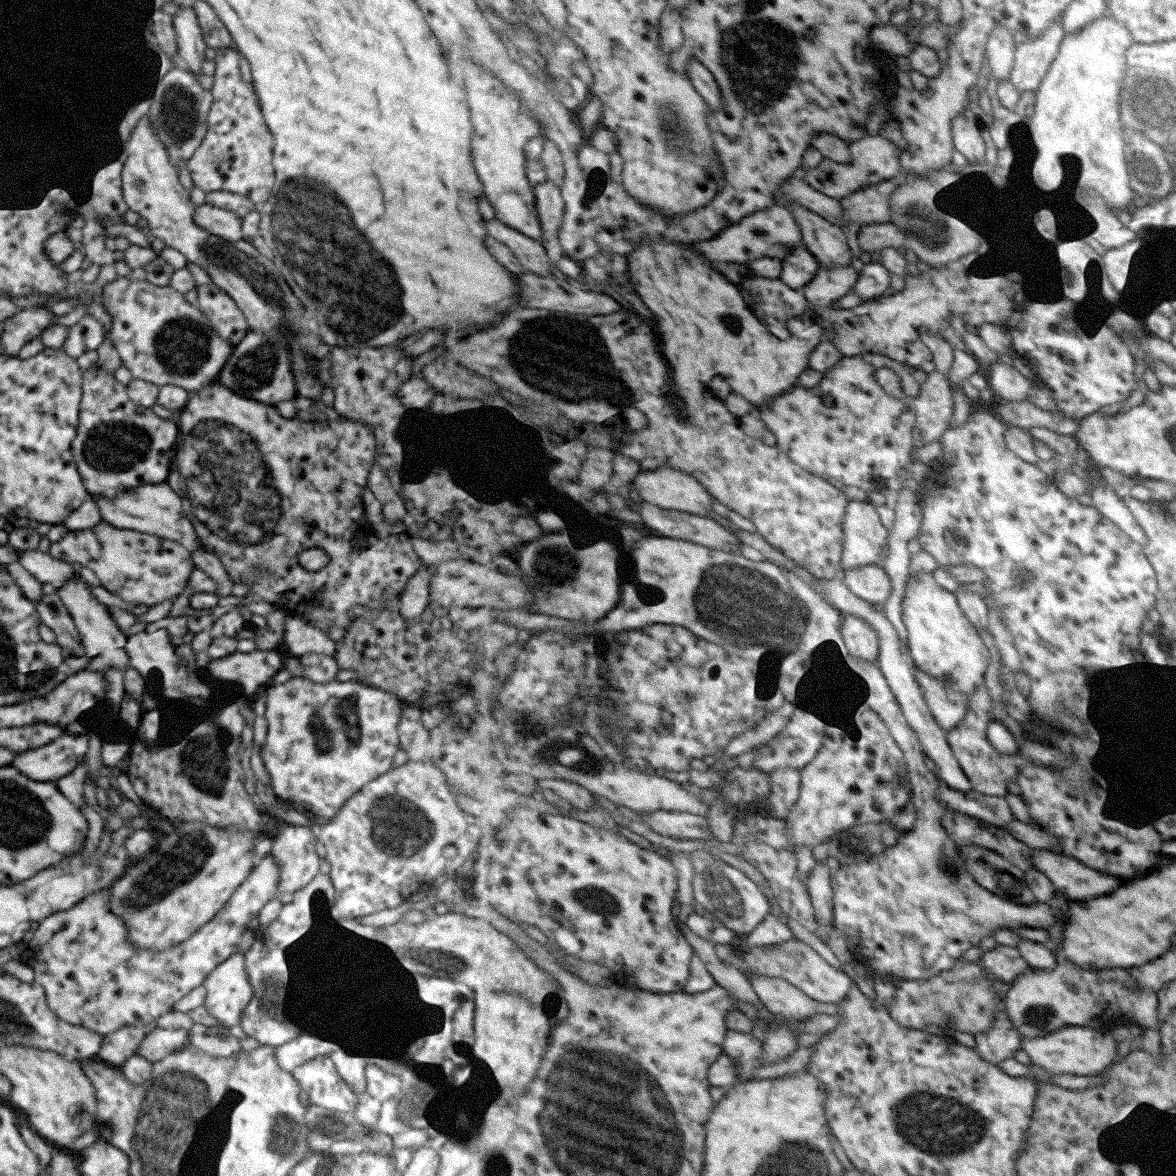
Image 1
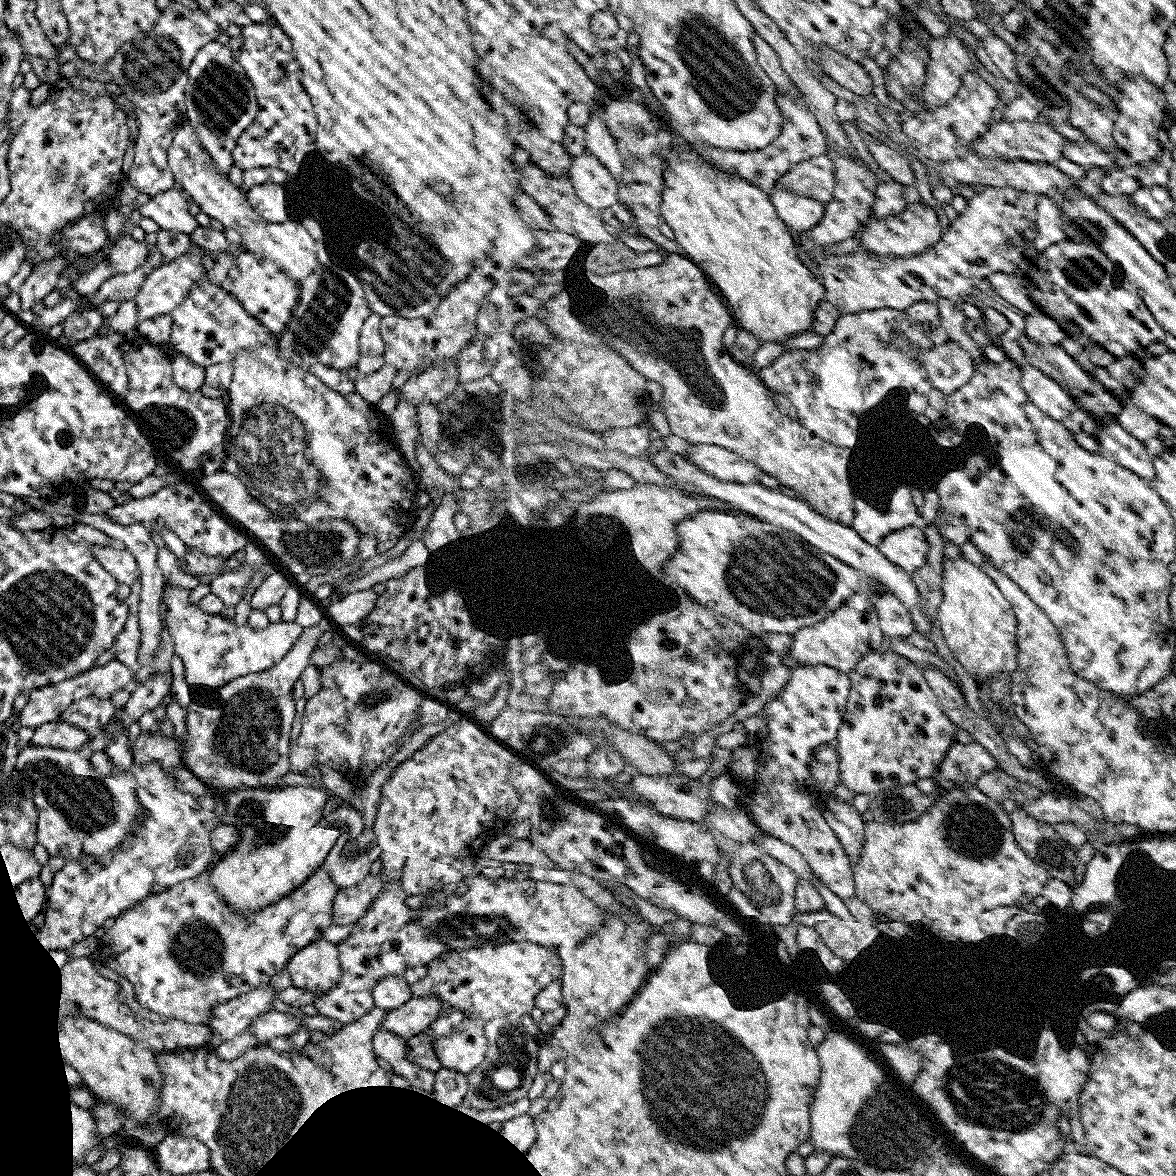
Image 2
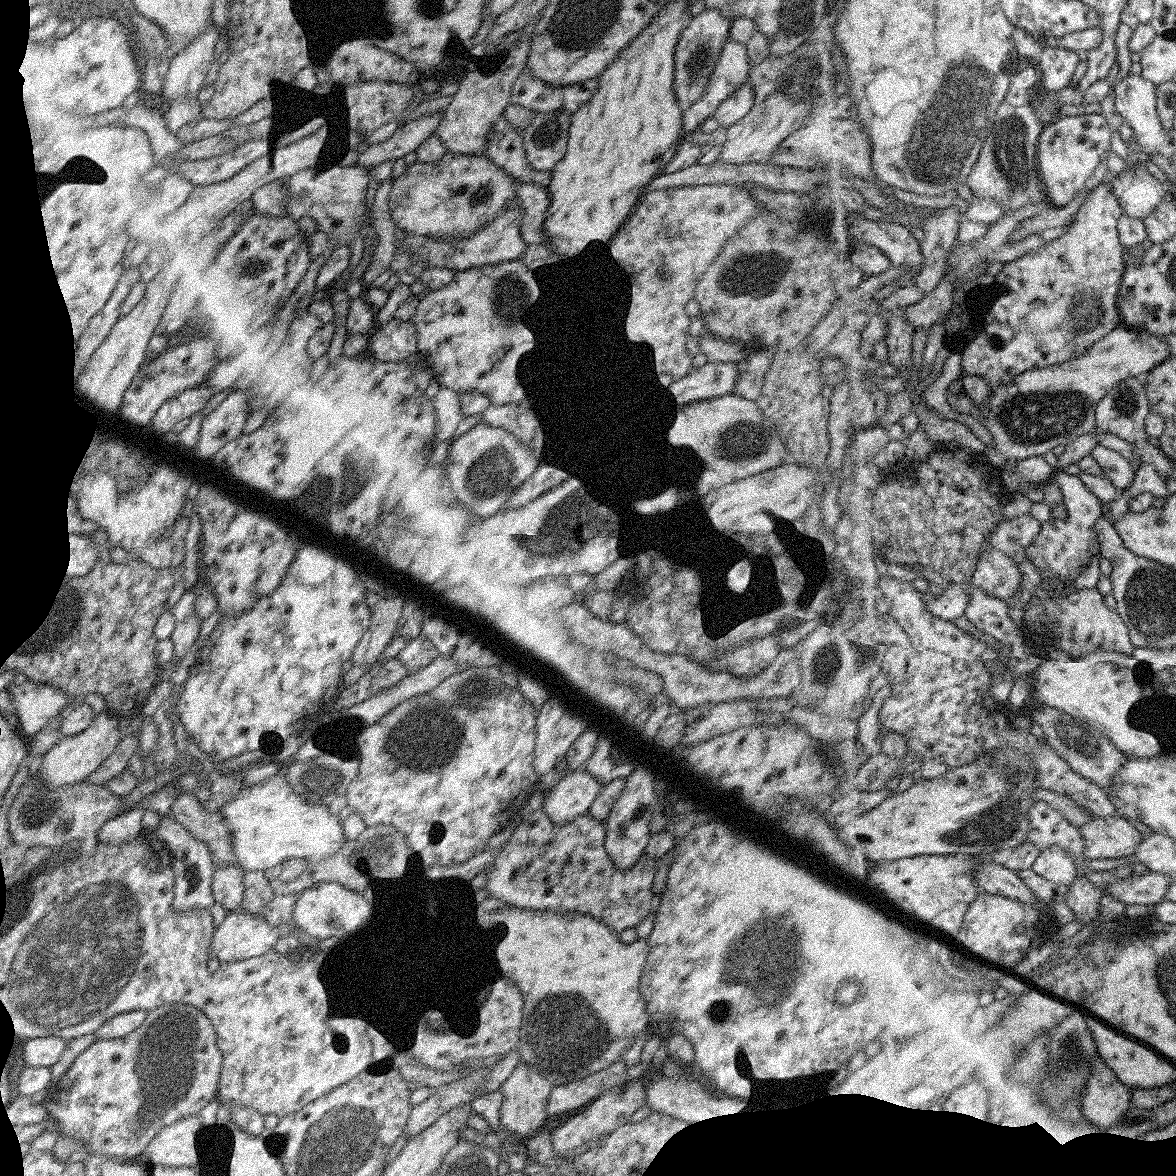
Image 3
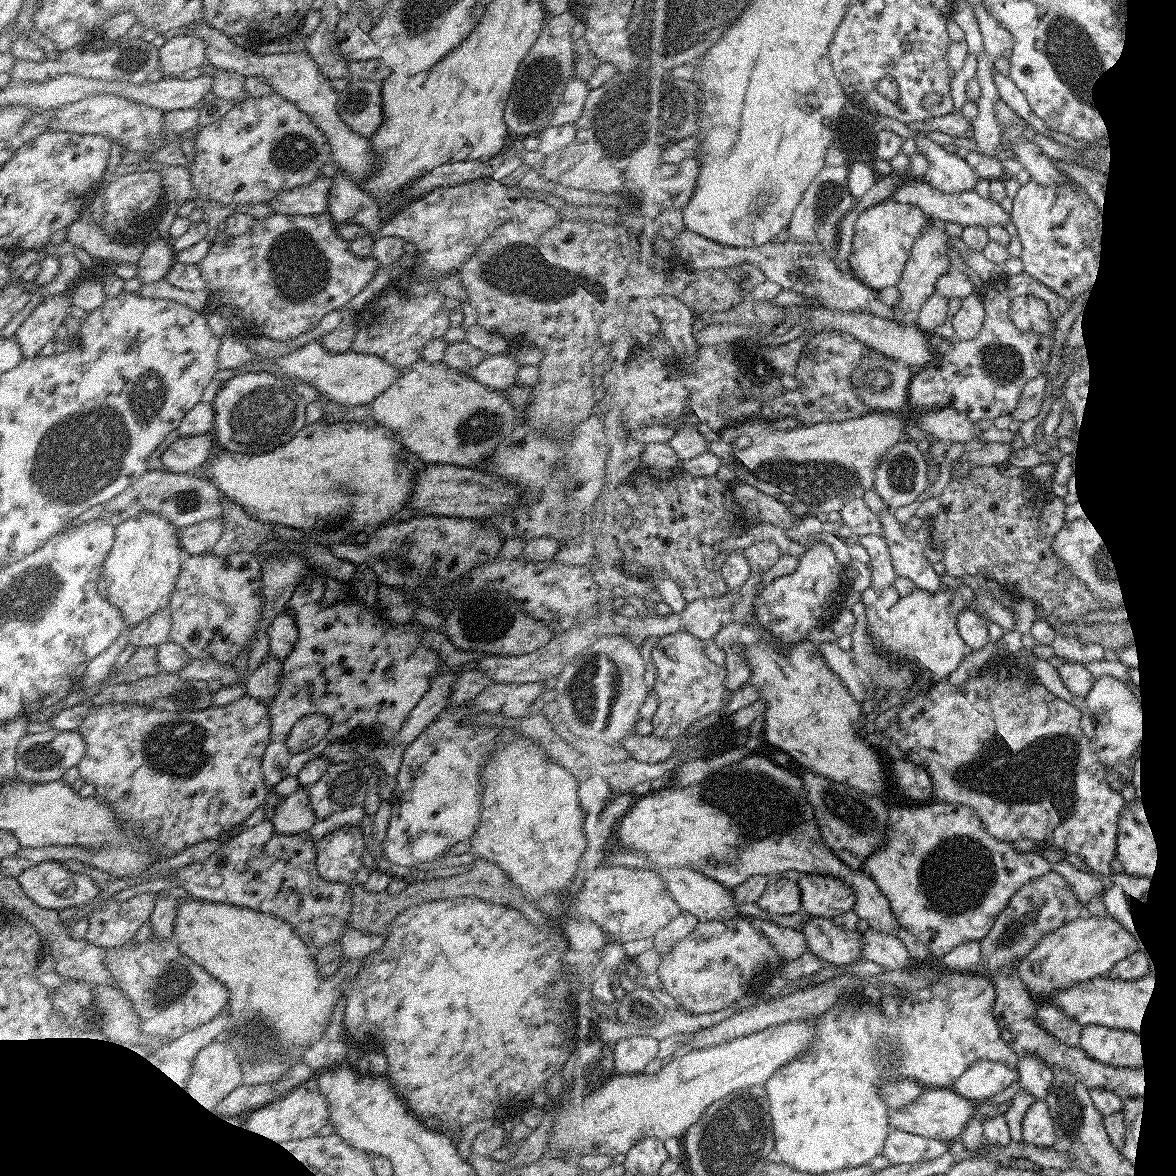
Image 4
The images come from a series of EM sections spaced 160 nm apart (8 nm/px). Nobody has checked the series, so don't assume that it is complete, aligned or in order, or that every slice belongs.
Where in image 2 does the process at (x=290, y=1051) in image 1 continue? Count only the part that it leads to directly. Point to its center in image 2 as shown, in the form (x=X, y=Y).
(x=414, y=1016)

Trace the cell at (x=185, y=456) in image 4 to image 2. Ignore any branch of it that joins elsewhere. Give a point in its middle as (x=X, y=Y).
(x=909, y=548)

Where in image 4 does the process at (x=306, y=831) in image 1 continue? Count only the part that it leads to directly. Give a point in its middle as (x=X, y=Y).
(x=853, y=824)

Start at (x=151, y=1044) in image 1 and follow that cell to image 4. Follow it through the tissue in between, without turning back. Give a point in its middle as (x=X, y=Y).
(x=839, y=947)

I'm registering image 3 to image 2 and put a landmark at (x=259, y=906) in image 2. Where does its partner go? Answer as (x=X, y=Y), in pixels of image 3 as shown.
(x=1165, y=772)

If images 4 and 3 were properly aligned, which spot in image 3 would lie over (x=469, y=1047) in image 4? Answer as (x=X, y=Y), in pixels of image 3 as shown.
(x=778, y=1001)

